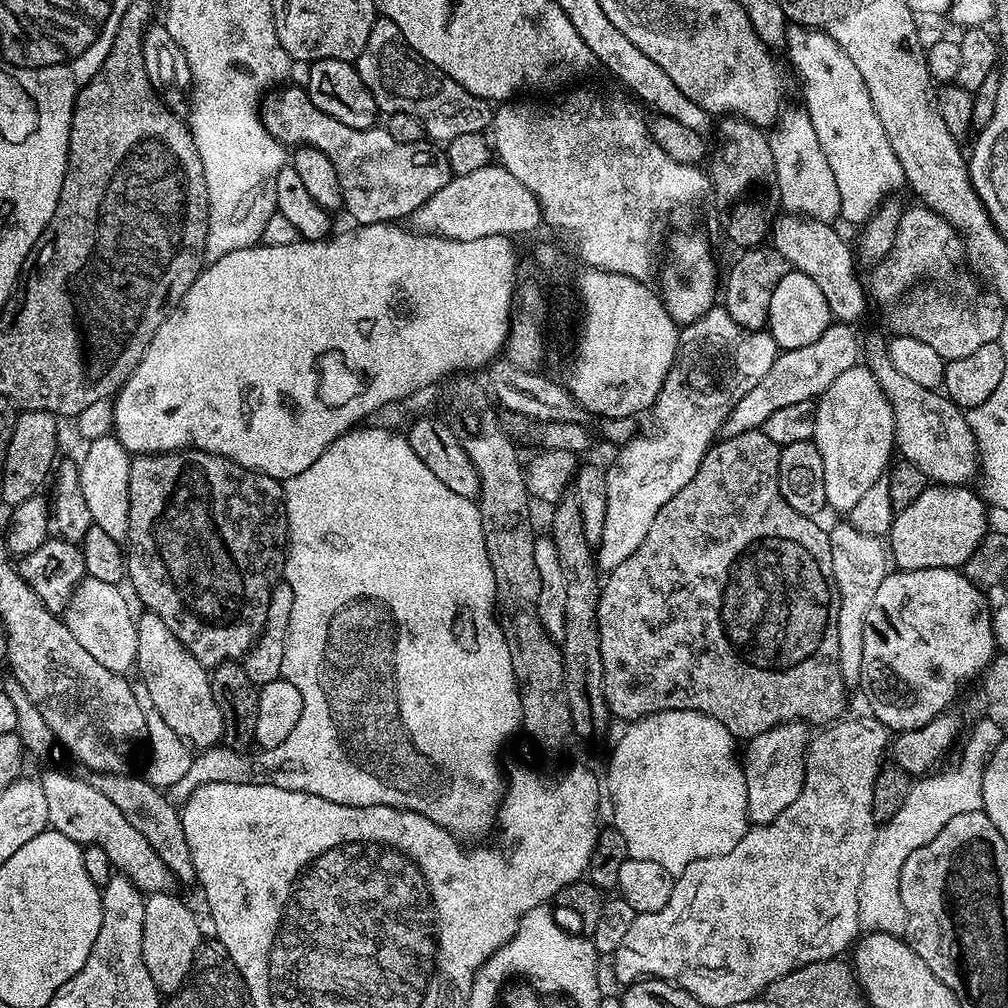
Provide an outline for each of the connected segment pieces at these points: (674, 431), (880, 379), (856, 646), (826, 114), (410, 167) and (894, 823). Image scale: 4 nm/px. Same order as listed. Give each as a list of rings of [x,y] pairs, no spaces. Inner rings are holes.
[[[713,306],[702,318],[680,328],[674,362],[650,409],[652,429],[623,445],[604,473],[608,509],[602,538],[594,552],[601,569],[622,566],[642,546],[658,510],[698,474],[698,466],[723,429],[730,410],[765,374],[770,374],[777,355],[771,332],[751,332],[738,326],[723,306]]]
[[[887,347],[874,349],[868,360],[866,356],[866,366],[874,374],[878,386],[882,386],[894,410],[896,448],[899,455],[918,466],[918,470],[922,470],[929,481],[940,486],[964,486],[972,482],[968,480],[975,476],[977,479],[978,469],[982,464],[980,451],[976,448],[976,439],[962,409],[953,400],[949,400],[943,391],[914,386],[912,379],[905,378],[898,370],[894,370]]]
[[[841,522],[827,529],[830,542],[830,558],[834,570],[834,582],[840,595],[838,602],[838,666],[842,670],[844,687],[852,690],[859,685],[862,666],[862,646],[866,630],[866,614],[870,614],[870,602],[878,586],[890,571],[890,556],[886,544],[879,536],[862,534],[853,524]]]
[[[793,23],[787,25],[784,44],[804,83],[802,107],[810,122],[814,122],[818,146],[822,146],[830,170],[834,170],[834,182],[838,182],[839,219],[855,226],[863,225],[881,201],[904,184],[902,162],[894,155],[890,138],[886,138],[886,130],[882,130],[882,122],[874,114],[874,102],[870,102],[866,82],[862,82],[862,74],[858,74],[858,66],[850,62],[846,50],[826,33]]]
[[[277,86],[263,97],[260,118],[264,129],[285,146],[317,148],[330,158],[342,190],[343,211],[349,212],[357,225],[403,221],[403,216],[404,219],[411,217],[452,180],[450,162],[435,143],[398,142],[384,126],[354,130],[354,126],[346,126],[338,122],[338,118],[322,114],[322,110],[310,102],[307,87],[284,87]]]
[[[981,718],[963,737],[959,745],[960,757],[956,764],[949,766],[945,772],[933,771],[931,774],[917,779],[910,786],[910,794],[906,794],[906,802],[902,802],[898,814],[887,822],[881,823],[876,830],[876,837],[870,846],[870,854],[866,858],[866,866],[862,866],[862,878],[858,886],[858,914],[860,927],[868,932],[881,932],[891,936],[904,936],[906,930],[906,906],[902,906],[900,893],[900,875],[902,866],[914,850],[922,850],[926,842],[934,839],[934,834],[950,822],[950,818],[967,812],[978,812],[984,807],[982,802],[982,778],[984,768],[990,762],[994,750],[1002,742],[1006,733],[998,722]]]

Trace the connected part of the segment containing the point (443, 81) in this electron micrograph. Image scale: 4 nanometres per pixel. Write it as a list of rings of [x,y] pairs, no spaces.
[[[377,18],[362,54],[354,63],[362,82],[366,82],[366,90],[374,94],[374,102],[381,113],[408,112],[419,120],[433,141],[447,142],[458,138],[458,134],[484,132],[491,125],[493,105],[480,96],[470,94],[470,90],[454,82],[454,78],[420,59],[404,43],[394,22]]]

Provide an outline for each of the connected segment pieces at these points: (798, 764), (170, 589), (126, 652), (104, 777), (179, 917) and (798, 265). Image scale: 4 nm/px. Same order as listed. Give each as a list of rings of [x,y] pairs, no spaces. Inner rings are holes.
[[[793,722],[779,724],[777,728],[766,730],[747,741],[742,752],[744,777],[746,778],[746,806],[748,819],[759,826],[774,822],[798,794],[802,794],[804,785],[804,762],[810,743],[810,728],[807,723]]]
[[[182,448],[178,452],[157,452],[140,454],[131,461],[129,470],[129,528],[126,539],[128,558],[127,579],[132,580],[132,588],[147,611],[158,614],[170,630],[205,666],[215,666],[227,660],[239,661],[252,649],[252,644],[262,634],[266,626],[266,610],[270,606],[270,594],[274,586],[281,583],[284,574],[284,557],[288,550],[288,519],[284,509],[283,483],[266,474],[247,468],[225,456],[213,452],[203,452],[197,448]]]
[[[85,575],[79,586],[74,590],[70,602],[65,606],[62,619],[64,625],[78,638],[78,642],[84,649],[94,657],[97,662],[102,662],[106,670],[119,672],[121,674],[131,673],[136,667],[136,655],[138,654],[138,634],[136,633],[136,620],[134,612],[128,609],[128,600],[120,593],[121,589],[110,582],[100,582],[98,578]]]
[[[91,772],[86,779],[88,784],[101,790],[102,794],[105,794],[106,798],[122,811],[126,820],[136,830],[141,831],[142,836],[150,842],[150,846],[154,847],[155,853],[179,883],[180,881],[193,883],[196,871],[186,843],[186,834],[180,818],[181,811],[163,789],[158,789],[145,777],[136,778],[129,774],[128,772]]]
[[[171,891],[151,893],[144,902],[146,918],[142,922],[142,962],[146,962],[146,970],[154,978],[154,986],[164,994],[179,992],[184,987],[202,943],[195,914],[172,895]]]
[[[799,214],[777,215],[770,225],[770,244],[786,258],[789,269],[806,274],[818,285],[818,290],[826,298],[833,317],[839,323],[855,325],[856,320],[864,316],[870,305],[870,296],[866,291],[865,281],[856,273],[854,248],[847,244],[832,229],[831,223],[823,220],[811,220],[809,216]],[[853,256],[853,258],[852,258]]]

